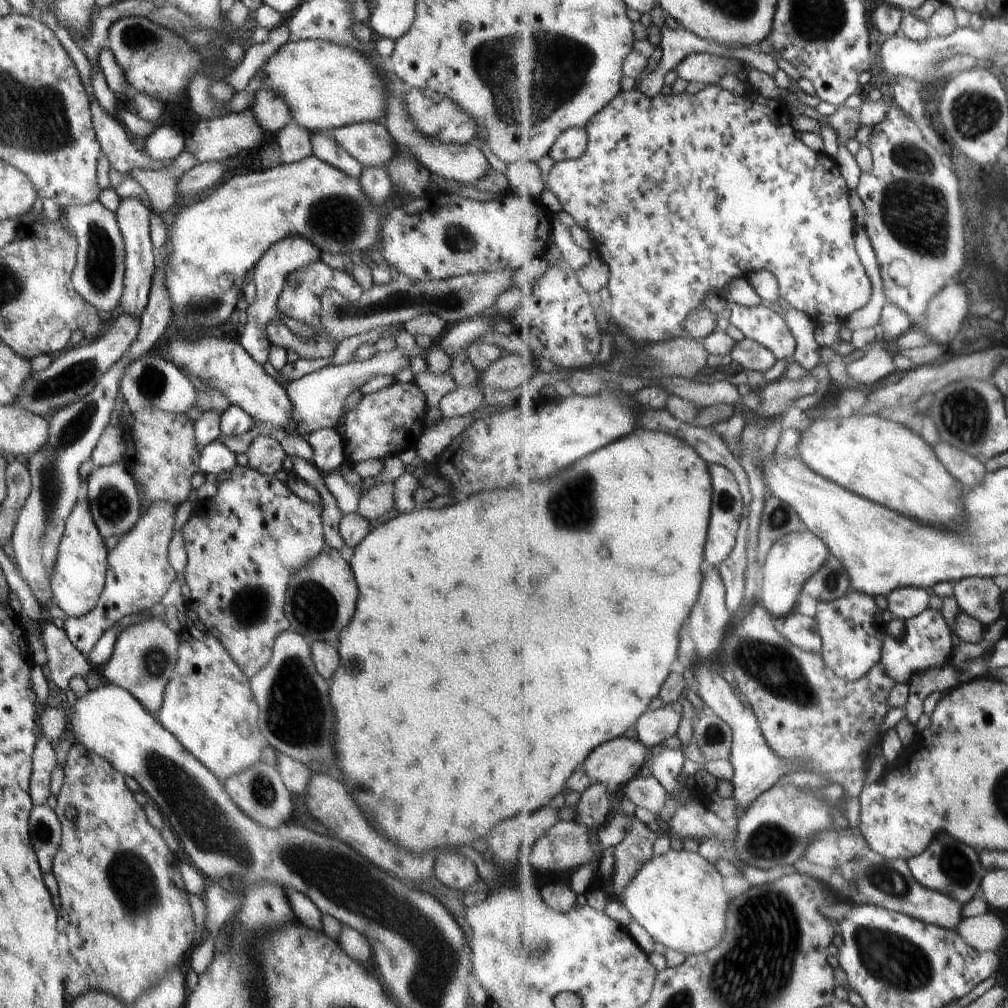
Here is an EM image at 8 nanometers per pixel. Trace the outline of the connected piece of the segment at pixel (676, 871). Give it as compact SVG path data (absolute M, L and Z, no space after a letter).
M674 850L656 856L650 860L634 878L634 882L622 892L623 903L630 910L633 919L644 927L652 937L667 948L672 948L686 956L691 954L706 954L722 940L726 926L728 926L728 910L730 910L730 896L724 888L726 875L718 872L713 862L702 856L699 851L692 852Z

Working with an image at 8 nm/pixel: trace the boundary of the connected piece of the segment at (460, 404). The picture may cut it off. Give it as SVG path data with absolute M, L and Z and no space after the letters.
M478 385L456 387L448 394L444 394L439 402L439 408L446 418L456 418L472 414L476 408L484 404L483 393Z

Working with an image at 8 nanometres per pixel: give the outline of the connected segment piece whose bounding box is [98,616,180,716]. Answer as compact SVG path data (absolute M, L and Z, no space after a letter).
M162 617L142 620L119 632L112 656L98 669L98 672L104 681L127 690L155 716L162 706L164 689L168 680L172 678L178 660L178 646L180 646L178 633L170 629Z

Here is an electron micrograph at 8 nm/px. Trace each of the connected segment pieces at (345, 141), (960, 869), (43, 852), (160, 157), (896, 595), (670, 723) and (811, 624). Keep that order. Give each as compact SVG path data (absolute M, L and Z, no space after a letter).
M364 121L329 130L327 134L342 150L366 168L388 167L398 151L387 128L379 121Z
M940 832L929 846L922 856L909 860L910 868L918 882L926 888L954 897L964 905L968 904L975 898L978 888L983 888L982 884L988 872L982 862L981 853L948 832Z
M34 805L28 825L30 844L42 872L52 872L52 863L62 840L62 828L54 810L46 805Z
M160 125L148 136L142 152L156 162L172 162L184 151L184 136L174 125Z
M906 587L894 590L887 596L889 610L900 619L909 621L930 610L930 594L925 588Z
M671 707L649 710L639 720L637 733L648 748L654 748L658 744L665 744L669 738L674 738L678 734L680 722L682 712L676 712Z
M796 610L788 618L783 619L780 624L782 624L781 633L792 644L800 646L802 650L808 650L808 652L823 652L824 640L820 634L820 626L816 616L806 616Z

